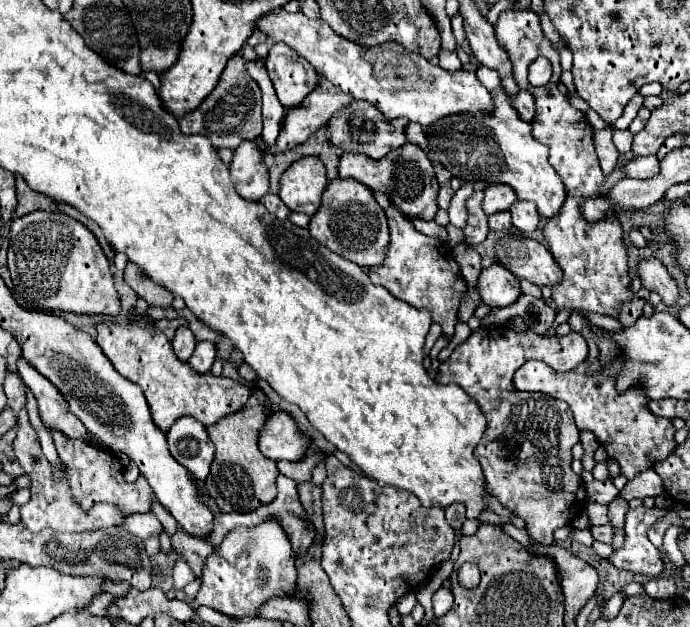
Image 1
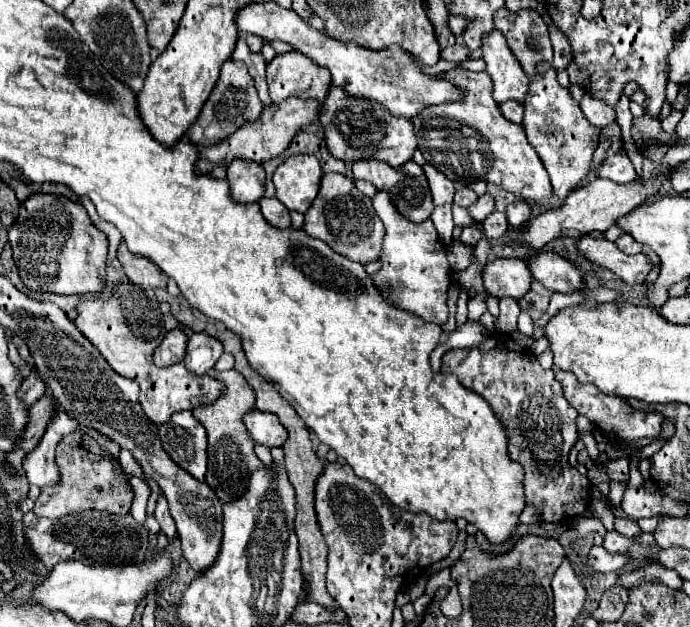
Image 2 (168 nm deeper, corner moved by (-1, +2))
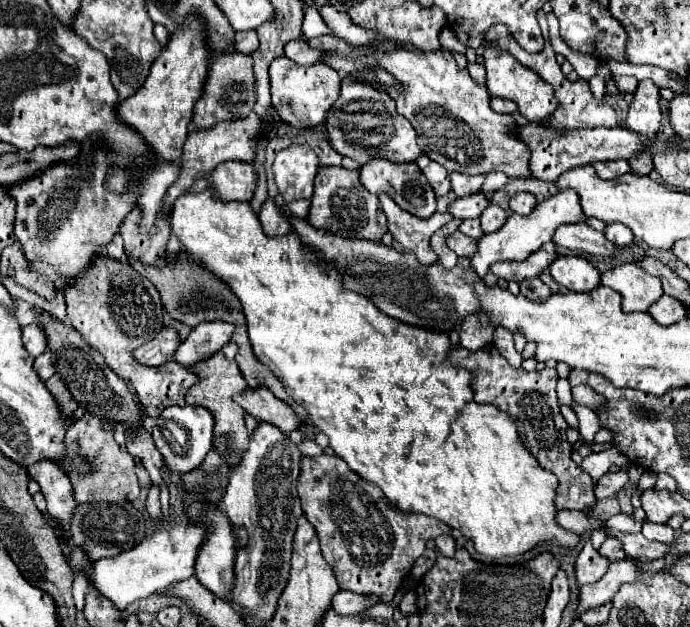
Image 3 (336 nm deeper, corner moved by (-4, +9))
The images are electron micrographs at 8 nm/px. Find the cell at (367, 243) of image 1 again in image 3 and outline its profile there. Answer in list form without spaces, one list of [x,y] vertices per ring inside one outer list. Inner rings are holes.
[[[319,167],[307,221],[313,227],[329,229],[347,239],[381,241],[387,233],[387,217],[379,205],[379,199],[361,185],[359,171],[347,171],[343,167]]]

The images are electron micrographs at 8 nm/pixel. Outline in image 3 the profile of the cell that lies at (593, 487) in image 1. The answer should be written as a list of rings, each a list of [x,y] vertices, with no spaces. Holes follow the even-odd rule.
[[[621,467],[617,473],[605,473],[597,485],[595,485],[595,497],[597,499],[605,499],[605,497],[613,497],[627,481],[629,481],[629,475],[627,475],[629,467]]]

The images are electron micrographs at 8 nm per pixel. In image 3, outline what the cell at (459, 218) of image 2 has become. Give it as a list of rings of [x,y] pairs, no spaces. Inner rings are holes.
[[[479,313],[479,317],[471,315],[463,321],[459,335],[461,335],[461,347],[475,351],[475,349],[483,349],[485,345],[491,345],[493,329],[485,313]]]

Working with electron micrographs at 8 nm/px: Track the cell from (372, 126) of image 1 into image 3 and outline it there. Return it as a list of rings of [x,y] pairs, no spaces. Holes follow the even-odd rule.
[[[353,77],[343,79],[341,95],[333,103],[325,127],[333,149],[345,157],[351,157],[359,165],[365,165],[371,159],[409,163],[421,155],[417,133],[413,125],[395,111],[395,101],[381,89],[375,89]]]

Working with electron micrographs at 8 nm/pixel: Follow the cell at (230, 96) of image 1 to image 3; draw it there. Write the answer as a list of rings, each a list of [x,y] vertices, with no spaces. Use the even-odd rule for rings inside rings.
[[[241,53],[217,55],[209,63],[203,93],[195,103],[193,125],[197,129],[209,129],[221,121],[237,121],[241,117],[249,117],[253,105],[255,105],[255,75],[253,75],[251,55],[241,55]]]

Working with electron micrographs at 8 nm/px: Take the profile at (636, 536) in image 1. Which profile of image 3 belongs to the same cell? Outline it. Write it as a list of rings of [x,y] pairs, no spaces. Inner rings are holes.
[[[587,541],[575,561],[575,579],[577,585],[585,585],[585,583],[593,583],[599,581],[601,575],[607,571],[609,561],[605,557],[601,557],[597,553],[597,549],[593,549],[593,545]]]

